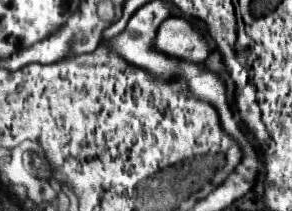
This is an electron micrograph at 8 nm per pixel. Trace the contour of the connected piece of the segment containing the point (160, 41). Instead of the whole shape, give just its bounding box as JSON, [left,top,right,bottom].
[153,17,209,63]

